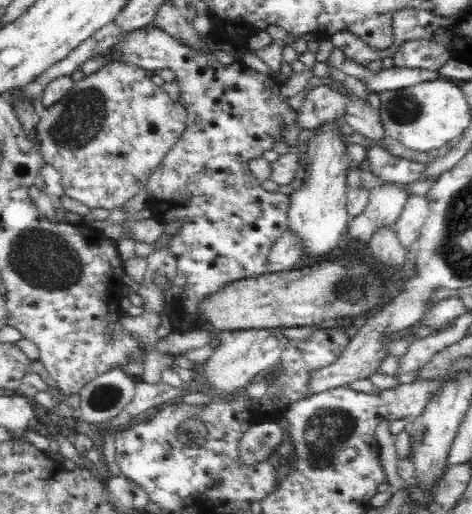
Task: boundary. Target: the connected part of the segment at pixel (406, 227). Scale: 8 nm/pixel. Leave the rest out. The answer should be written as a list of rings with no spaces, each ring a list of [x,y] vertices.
[[[410,195],[396,223],[392,226],[405,249],[415,246],[421,227],[430,215],[430,202],[426,196]]]

